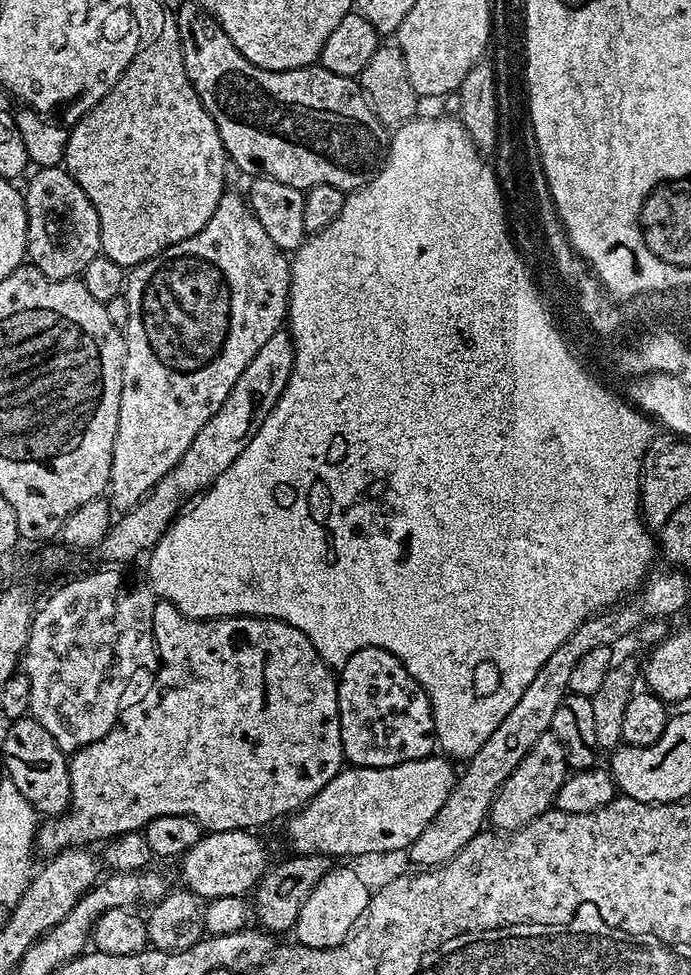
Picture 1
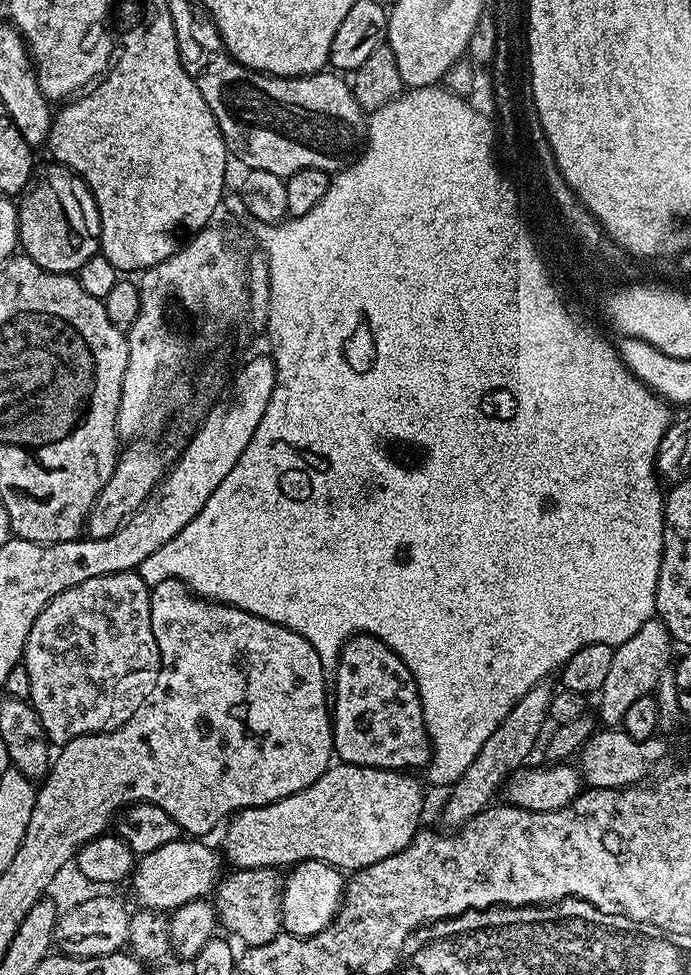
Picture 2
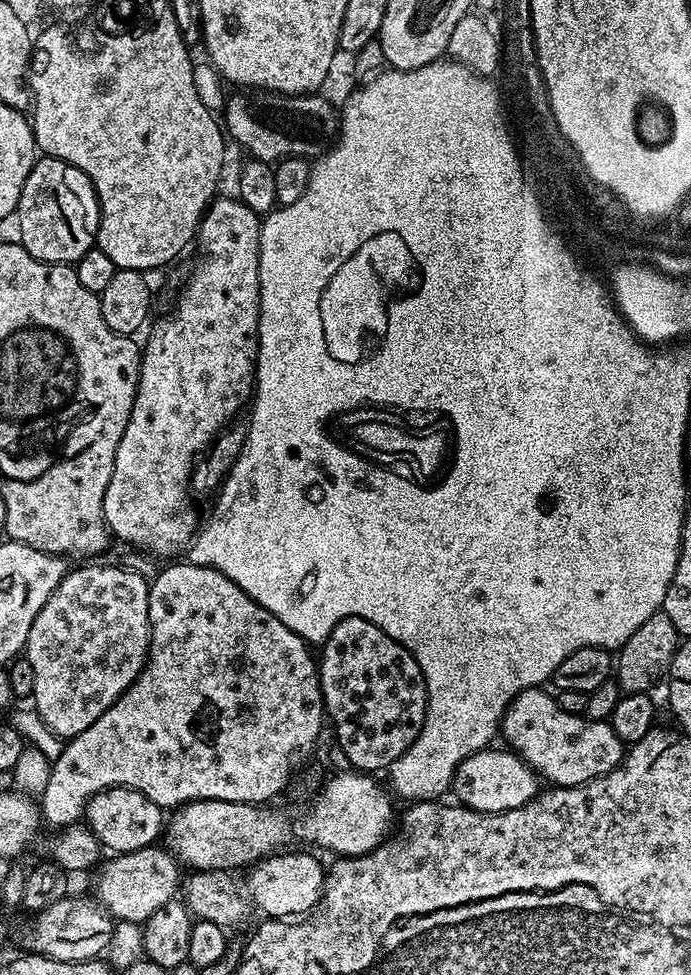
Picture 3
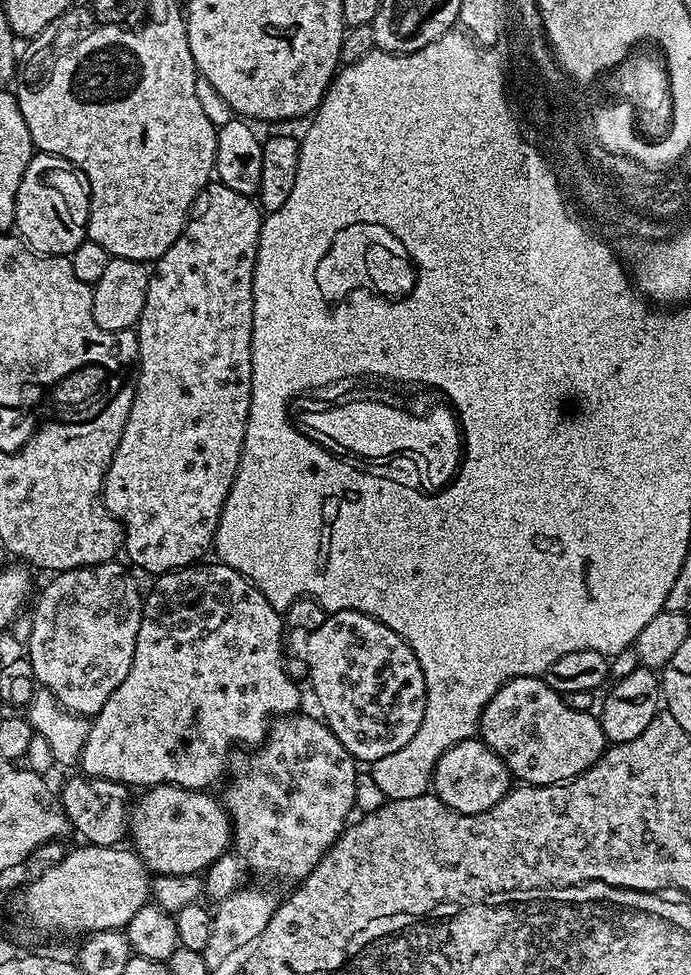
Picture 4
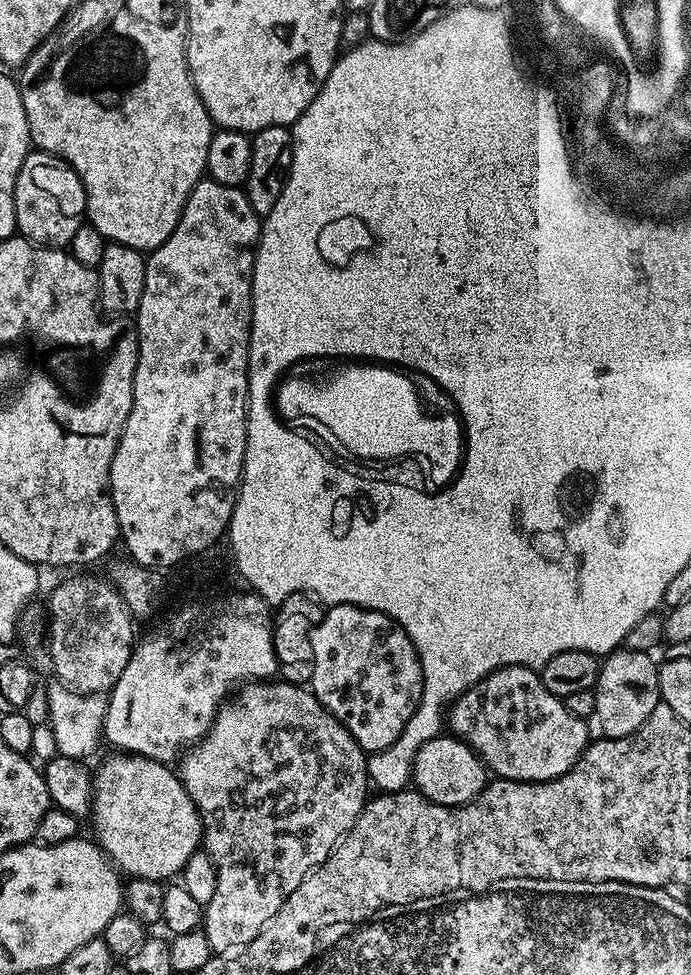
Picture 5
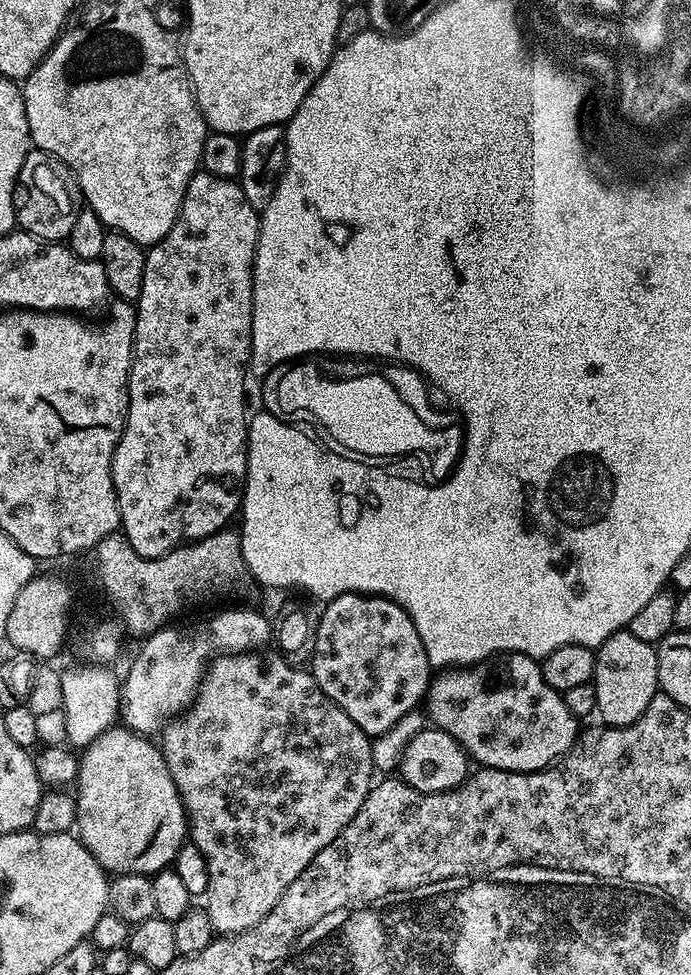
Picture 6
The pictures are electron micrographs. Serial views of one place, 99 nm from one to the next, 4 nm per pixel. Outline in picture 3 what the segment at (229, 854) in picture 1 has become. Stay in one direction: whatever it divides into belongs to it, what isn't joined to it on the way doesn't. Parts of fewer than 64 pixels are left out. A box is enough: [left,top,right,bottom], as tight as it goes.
[94,847,181,925]

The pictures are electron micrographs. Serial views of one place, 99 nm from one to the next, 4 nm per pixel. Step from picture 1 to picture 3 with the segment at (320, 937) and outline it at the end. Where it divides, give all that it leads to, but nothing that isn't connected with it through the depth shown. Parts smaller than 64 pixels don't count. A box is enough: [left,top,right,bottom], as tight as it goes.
[247,850,325,918]

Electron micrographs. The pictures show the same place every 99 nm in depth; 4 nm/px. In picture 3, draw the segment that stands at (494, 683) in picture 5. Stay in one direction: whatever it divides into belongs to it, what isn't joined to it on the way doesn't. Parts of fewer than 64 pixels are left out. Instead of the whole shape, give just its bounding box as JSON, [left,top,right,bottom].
[500,687,626,788]

